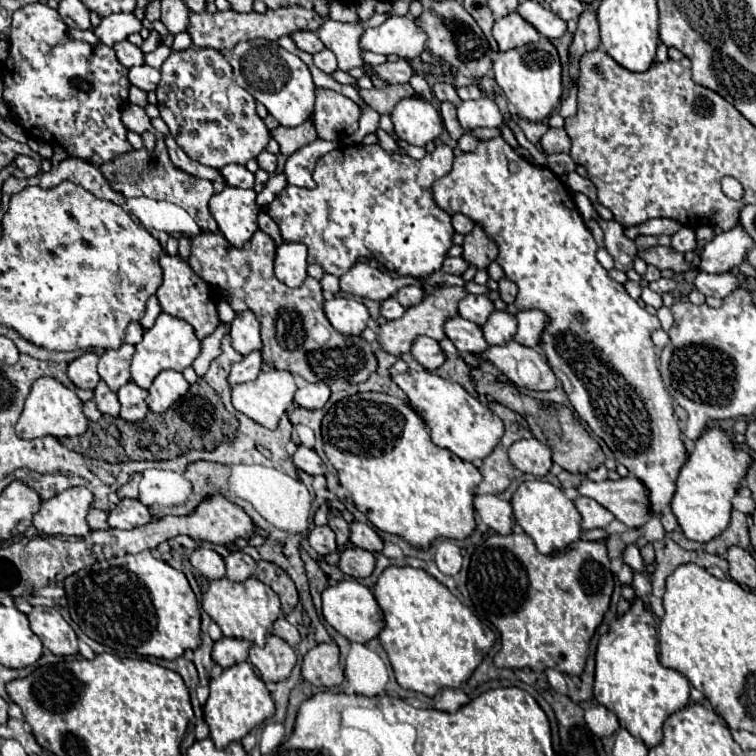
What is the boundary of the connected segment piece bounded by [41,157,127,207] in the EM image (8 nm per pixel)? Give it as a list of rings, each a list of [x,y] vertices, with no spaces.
[[[67,157],[59,163],[55,163],[51,167],[51,171],[41,175],[41,187],[43,189],[51,189],[57,187],[63,181],[71,181],[71,183],[79,183],[85,189],[89,189],[93,195],[101,197],[101,199],[109,199],[121,207],[125,207],[127,199],[123,197],[123,193],[115,191],[111,187],[111,183],[105,179],[105,175],[101,173],[101,169],[85,159],[79,157]]]

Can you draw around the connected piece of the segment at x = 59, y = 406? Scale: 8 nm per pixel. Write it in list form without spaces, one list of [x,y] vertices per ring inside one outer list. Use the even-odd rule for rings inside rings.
[[[39,377],[31,387],[31,393],[25,401],[25,409],[15,429],[17,429],[17,435],[23,439],[35,439],[43,435],[53,435],[59,439],[81,435],[87,431],[87,417],[83,413],[83,401],[77,397],[71,385],[63,385],[59,379],[53,379],[53,377]]]

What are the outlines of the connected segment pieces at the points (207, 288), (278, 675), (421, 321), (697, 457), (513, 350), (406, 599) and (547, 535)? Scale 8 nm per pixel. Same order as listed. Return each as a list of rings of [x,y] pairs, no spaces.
[[[163,253],[159,263],[163,269],[163,283],[155,295],[161,303],[163,313],[179,317],[179,319],[187,319],[187,323],[195,327],[195,333],[199,335],[199,339],[213,333],[213,329],[219,323],[219,313],[217,313],[217,303],[213,299],[213,293],[211,293],[211,285],[203,281],[179,253],[177,255]]]
[[[269,635],[265,647],[253,645],[249,651],[249,661],[259,669],[265,683],[283,681],[295,667],[295,651],[277,635]]]
[[[439,287],[435,289],[431,295],[427,295],[423,299],[423,303],[415,305],[415,307],[409,307],[405,311],[405,315],[401,319],[395,319],[395,321],[387,321],[385,325],[381,325],[379,333],[377,333],[377,341],[381,343],[381,347],[387,351],[387,353],[393,353],[393,355],[401,355],[401,353],[407,353],[411,351],[411,345],[417,337],[421,335],[427,335],[427,337],[433,337],[437,341],[445,339],[445,321],[447,319],[453,319],[457,317],[457,309],[459,309],[459,301],[467,297],[467,291],[465,287]]]
[[[711,427],[711,429],[707,429],[707,431],[697,439],[693,453],[689,455],[687,463],[683,465],[683,469],[681,469],[681,473],[679,473],[677,491],[675,491],[673,501],[671,501],[671,509],[673,509],[673,513],[675,513],[675,517],[677,517],[677,521],[679,521],[679,525],[681,525],[681,529],[683,529],[683,533],[685,533],[687,539],[705,543],[705,541],[711,541],[711,539],[715,539],[717,535],[721,535],[721,531],[723,531],[723,529],[729,525],[729,521],[731,521],[731,509],[733,509],[733,507],[731,507],[731,499],[737,495],[739,483],[745,479],[745,475],[747,475],[751,463],[753,463],[753,457],[751,457],[747,451],[739,449],[739,447],[729,439],[729,435],[727,435],[721,427]]]
[[[511,341],[507,345],[493,345],[485,353],[481,353],[481,357],[491,361],[503,375],[507,375],[507,379],[511,383],[515,383],[521,389],[529,389],[529,391],[553,391],[559,385],[559,379],[555,377],[555,373],[547,365],[547,359],[543,355],[539,355],[535,349],[523,347],[517,341]]]
[[[387,567],[377,585],[375,599],[385,615],[379,641],[389,655],[397,683],[403,689],[437,695],[443,687],[461,687],[495,643],[491,627],[479,621],[445,585],[423,569]]]
[[[543,479],[523,481],[519,485],[519,489],[513,493],[511,507],[513,507],[517,525],[535,541],[539,553],[553,555],[553,553],[565,549],[569,543],[579,541],[579,535],[581,535],[579,513],[577,513],[573,501],[567,499],[559,487],[555,487]]]

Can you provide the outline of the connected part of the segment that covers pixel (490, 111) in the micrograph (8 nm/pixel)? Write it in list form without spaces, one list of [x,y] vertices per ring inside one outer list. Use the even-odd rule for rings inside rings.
[[[489,97],[477,101],[463,101],[457,109],[457,117],[463,127],[501,127],[505,123],[501,109]]]

